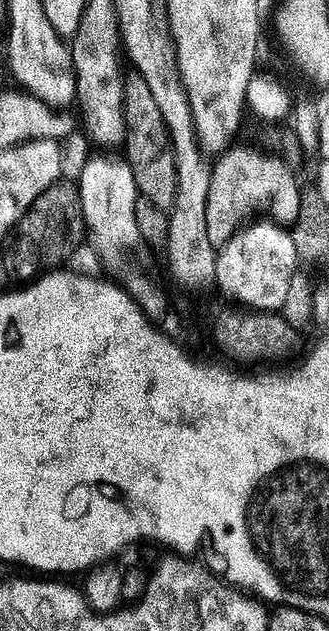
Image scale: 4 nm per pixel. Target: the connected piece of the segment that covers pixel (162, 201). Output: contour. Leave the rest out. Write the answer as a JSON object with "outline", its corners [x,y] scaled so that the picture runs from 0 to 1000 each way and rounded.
{"outline":[[[401,116],[380,124],[380,195],[389,200],[383,255],[401,263],[407,287],[419,293],[441,323],[465,322],[498,338],[520,336],[541,309],[541,261],[532,258],[532,236],[511,209],[502,187],[480,173],[456,139],[426,117]]]}

